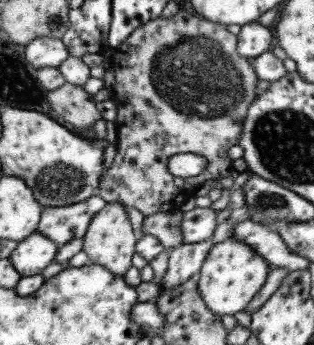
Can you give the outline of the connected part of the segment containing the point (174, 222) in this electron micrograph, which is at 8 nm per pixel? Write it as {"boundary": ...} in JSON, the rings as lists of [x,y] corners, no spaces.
{"boundary":[[[177,209],[152,214],[143,218],[140,232],[154,236],[163,249],[174,249],[180,247],[180,243],[182,243],[180,240],[182,239],[182,234],[180,234],[181,220],[182,213]]]}

